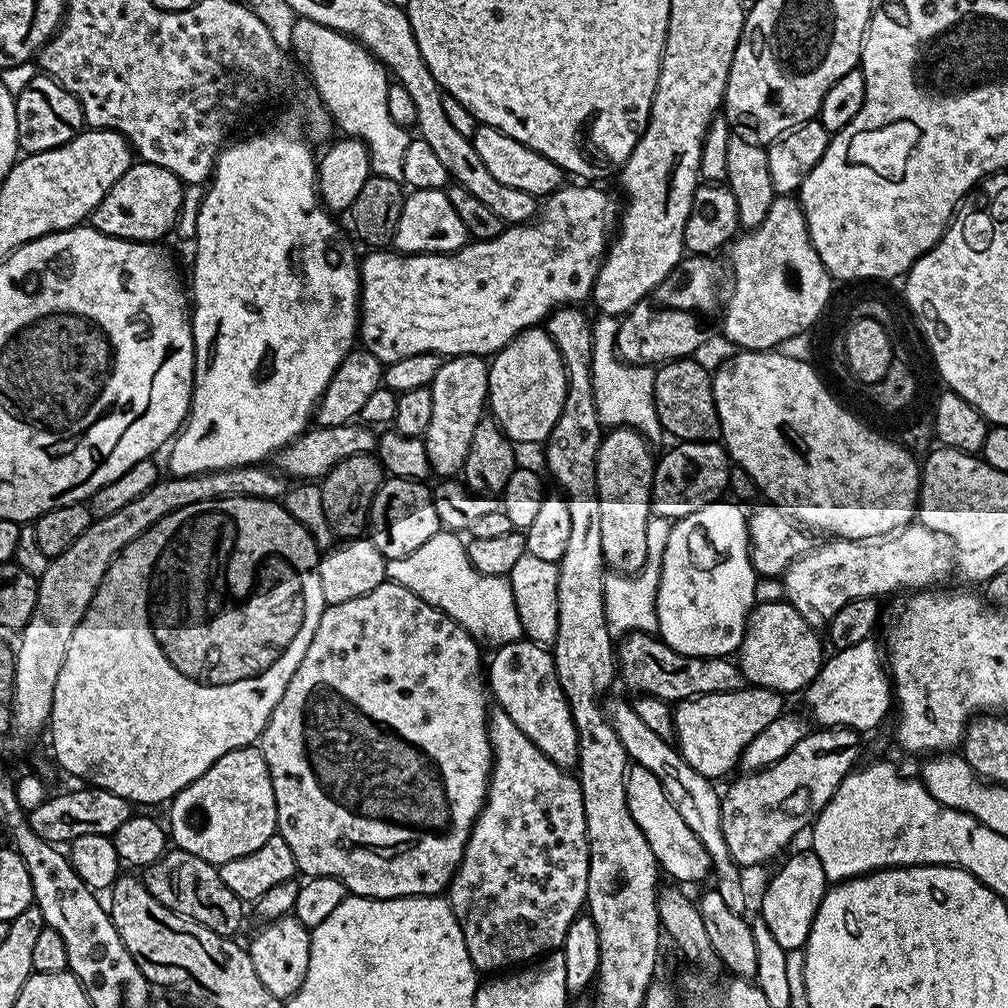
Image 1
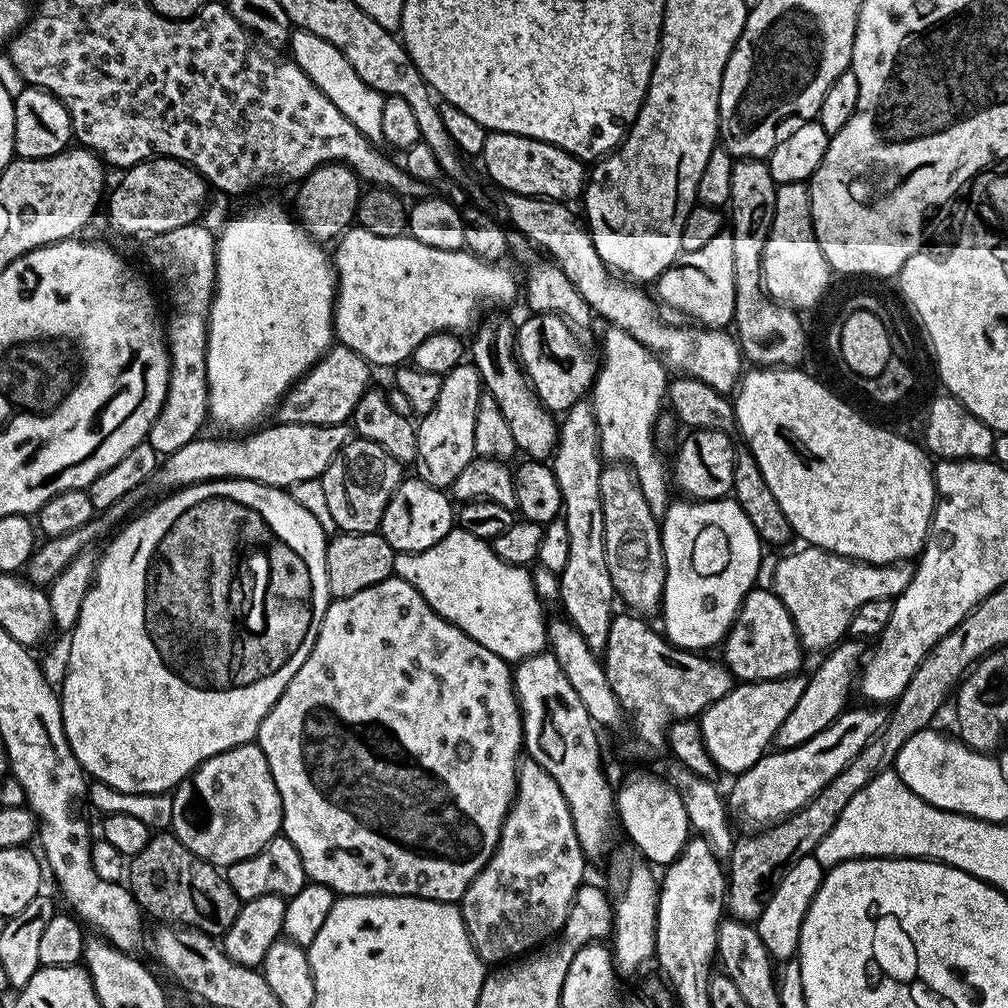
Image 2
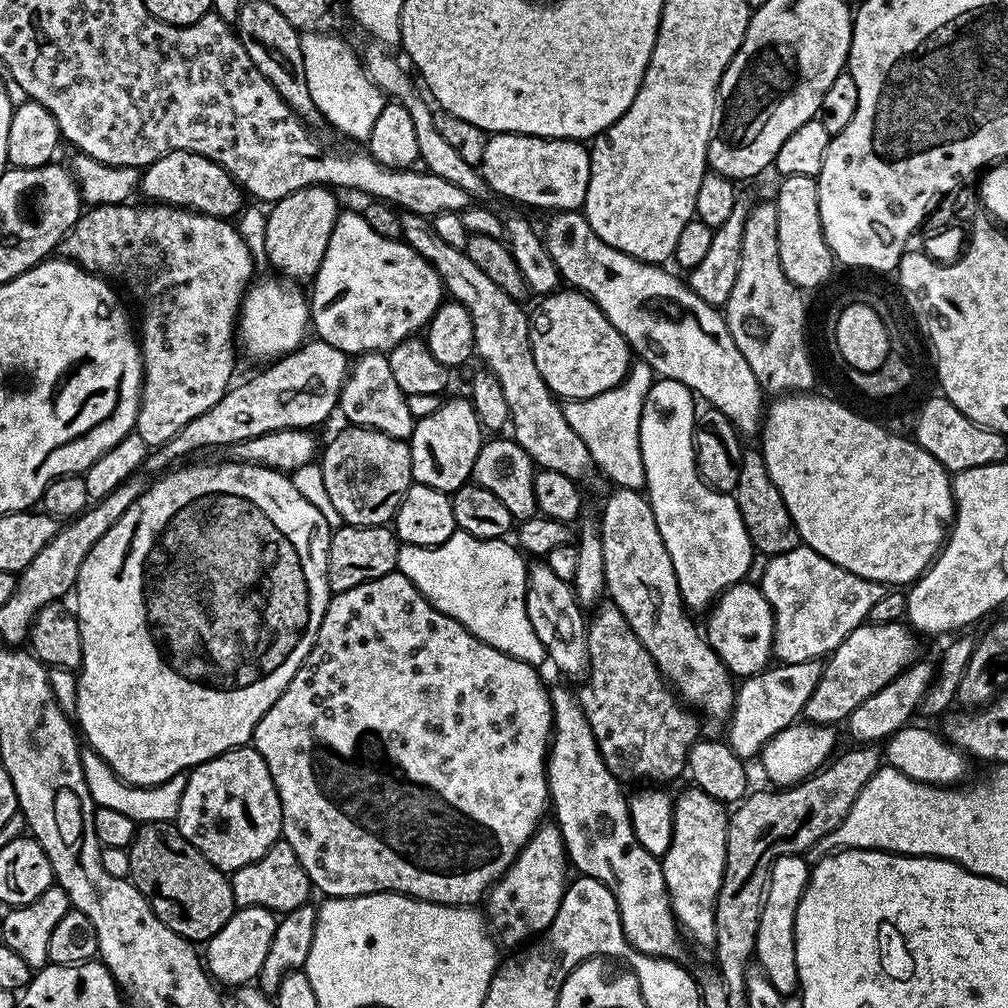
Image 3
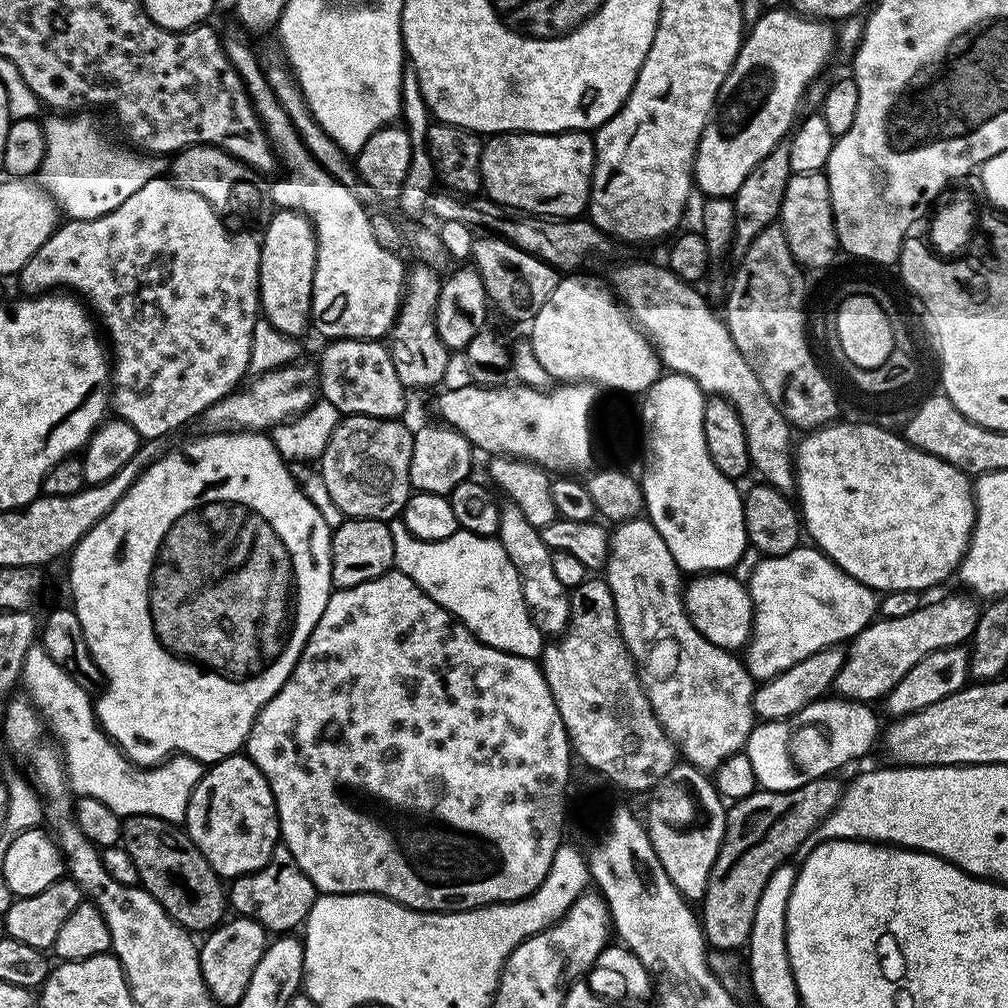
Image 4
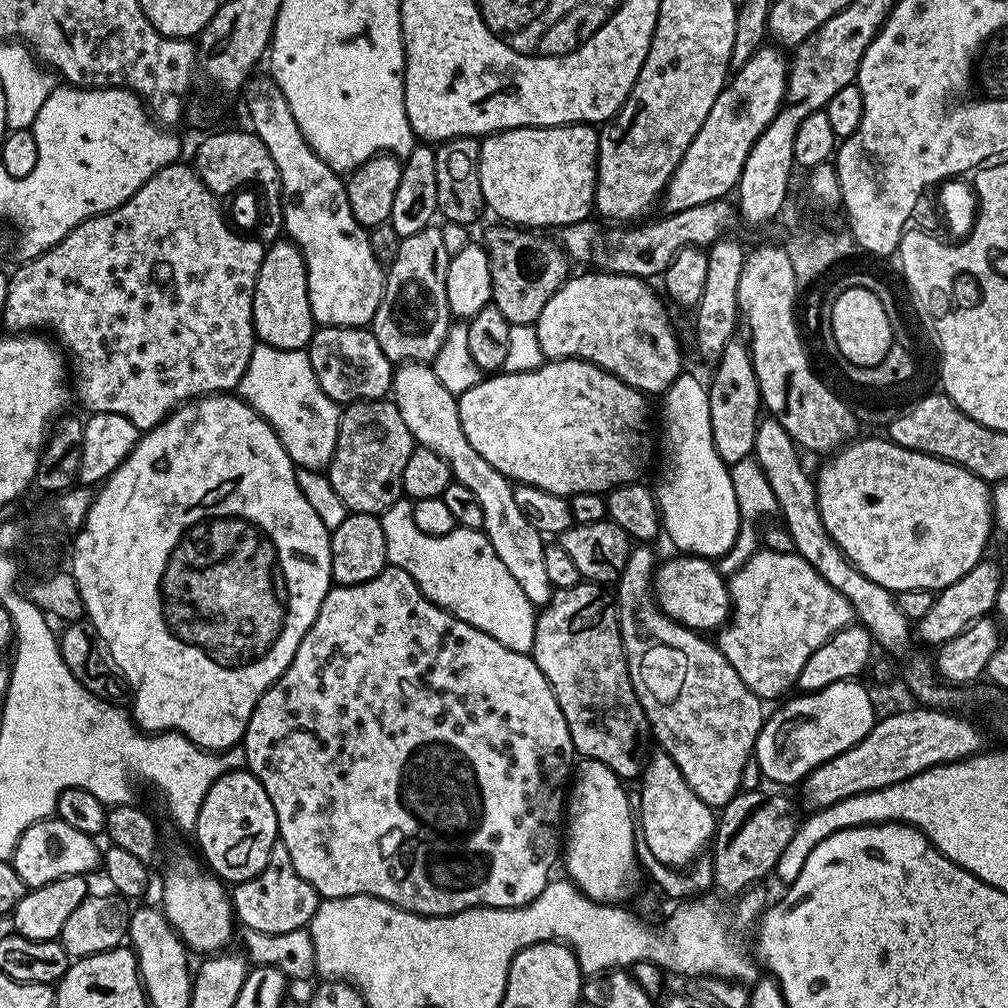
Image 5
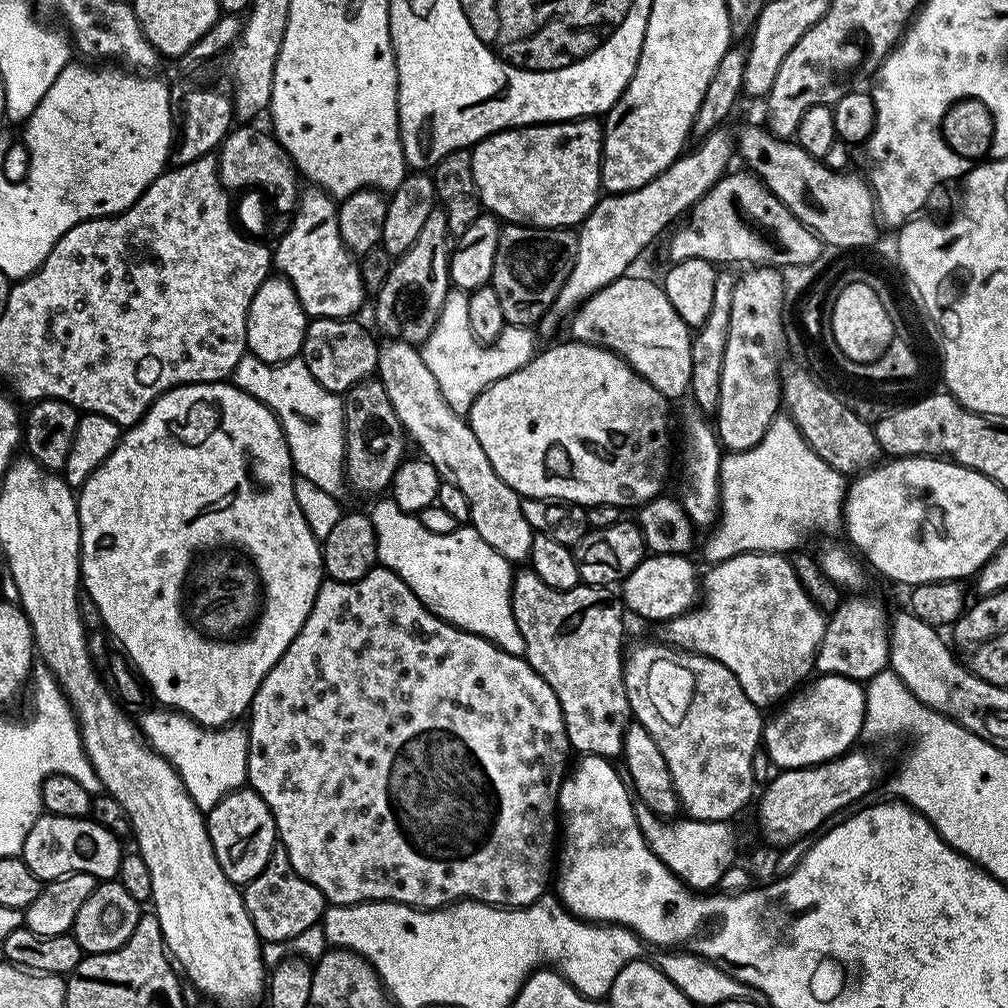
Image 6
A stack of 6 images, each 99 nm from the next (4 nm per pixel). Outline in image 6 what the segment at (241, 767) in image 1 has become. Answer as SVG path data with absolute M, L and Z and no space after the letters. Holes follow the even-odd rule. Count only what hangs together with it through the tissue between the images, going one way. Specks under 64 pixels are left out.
M250 786L227 792L206 814L206 823L218 866L237 886L249 884L266 866L272 849L277 847L276 823L270 806Z

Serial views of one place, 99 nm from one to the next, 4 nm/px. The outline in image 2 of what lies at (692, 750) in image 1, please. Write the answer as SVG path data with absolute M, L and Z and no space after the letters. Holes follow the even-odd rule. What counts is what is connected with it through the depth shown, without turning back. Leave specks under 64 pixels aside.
M800 674L777 680L740 682L701 712L698 717L700 737L717 769L721 773L739 774L762 759L776 739L778 726L786 722L790 710L794 710L798 698L802 698L802 690L806 690L806 679Z

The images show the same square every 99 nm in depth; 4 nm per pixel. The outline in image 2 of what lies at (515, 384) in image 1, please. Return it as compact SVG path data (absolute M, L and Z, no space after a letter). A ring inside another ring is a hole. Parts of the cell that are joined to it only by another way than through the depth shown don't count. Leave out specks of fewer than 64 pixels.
M554 314L525 315L525 320L518 324L516 328L516 354L521 368L528 376L536 396L546 405L549 412L553 414L563 414L568 411L574 402L585 399L589 395L590 389L596 378L597 361L592 360L592 356L580 345L581 337L572 331L572 328L560 316Z

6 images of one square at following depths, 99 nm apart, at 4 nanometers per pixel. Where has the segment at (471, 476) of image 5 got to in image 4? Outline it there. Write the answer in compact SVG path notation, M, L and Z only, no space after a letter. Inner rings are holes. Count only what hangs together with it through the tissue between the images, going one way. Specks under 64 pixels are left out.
M505 503L500 512L497 537L513 562L514 568L519 572L523 586L523 598L527 602L532 620L546 636L561 635L568 626L571 595L569 589L564 588L562 582L555 576L553 552L542 542L539 529L526 521L522 510L518 510L518 506Z

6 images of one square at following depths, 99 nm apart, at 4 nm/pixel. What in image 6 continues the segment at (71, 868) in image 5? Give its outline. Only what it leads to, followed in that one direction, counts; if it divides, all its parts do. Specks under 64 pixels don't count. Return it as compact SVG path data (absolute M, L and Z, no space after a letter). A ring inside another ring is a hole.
M42 814L27 835L21 857L41 882L57 880L60 876L69 876L75 872L90 874L97 882L103 882L119 877L122 855L120 844L121 837L110 834L110 830L106 830L106 826L97 820L82 816L62 818Z

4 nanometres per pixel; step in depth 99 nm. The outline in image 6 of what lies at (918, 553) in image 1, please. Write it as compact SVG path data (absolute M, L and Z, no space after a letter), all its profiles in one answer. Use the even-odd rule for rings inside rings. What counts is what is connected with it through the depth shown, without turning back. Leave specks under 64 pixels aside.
M743 552L734 558L726 558L721 564L711 565L707 570L709 572L705 571L702 576L702 595L696 607L689 612L683 612L681 616L675 616L672 620L667 621L663 625L665 636L663 636L663 639L673 648L691 650L693 653L708 656L722 666L726 666L726 670L730 670L734 674L734 678L738 678L742 690L746 690L746 698L750 698L750 702L754 702L757 708L767 710L771 704L778 703L776 705L779 705L785 698L791 697L809 679L810 674L808 674L808 671L810 673L813 671L816 662L816 652L824 640L825 613L820 613L819 606L808 597L808 592L804 589L803 582L796 577L796 572L792 569L791 562L783 555L774 552Z

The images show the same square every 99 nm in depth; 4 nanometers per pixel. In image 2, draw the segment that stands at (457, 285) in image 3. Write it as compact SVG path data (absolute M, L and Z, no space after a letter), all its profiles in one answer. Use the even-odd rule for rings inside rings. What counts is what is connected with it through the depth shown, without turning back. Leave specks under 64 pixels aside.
M504 316L481 319L475 329L476 337L470 340L470 363L480 375L483 391L493 396L502 410L517 449L525 457L547 461L556 450L558 420L536 396L527 374L521 368L516 354L516 328Z

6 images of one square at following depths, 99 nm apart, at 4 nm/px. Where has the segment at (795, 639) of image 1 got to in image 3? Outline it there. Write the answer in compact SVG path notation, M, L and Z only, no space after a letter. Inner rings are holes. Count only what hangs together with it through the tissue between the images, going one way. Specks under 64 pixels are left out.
M747 582L731 584L716 597L708 614L708 632L706 628L708 645L716 651L718 658L733 677L747 678L769 667L774 656L772 643L776 623L770 602L766 602L766 594L762 594L759 584Z

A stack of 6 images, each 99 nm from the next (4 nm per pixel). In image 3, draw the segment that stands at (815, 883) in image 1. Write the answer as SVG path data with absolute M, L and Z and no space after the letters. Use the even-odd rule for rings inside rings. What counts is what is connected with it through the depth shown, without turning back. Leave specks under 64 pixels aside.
M803 855L783 856L774 862L768 875L768 888L764 891L764 905L756 931L755 963L770 980L770 986L774 986L774 990L778 990L786 998L797 991L800 982L794 926L798 902L802 902L802 894L808 885L810 864L804 859Z

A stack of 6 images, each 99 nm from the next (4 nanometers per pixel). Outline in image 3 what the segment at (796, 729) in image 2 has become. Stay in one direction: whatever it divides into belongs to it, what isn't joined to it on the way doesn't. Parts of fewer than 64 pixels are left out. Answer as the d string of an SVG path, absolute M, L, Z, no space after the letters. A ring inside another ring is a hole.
M862 623L850 633L839 646L823 661L822 678L810 694L802 713L803 719L810 724L836 726L840 720L847 721L848 715L870 694L878 694L899 672L909 668L917 659L917 633L907 623L869 624Z

